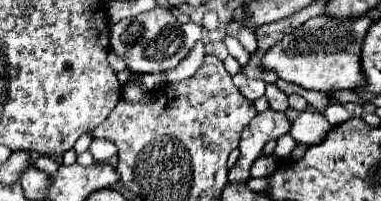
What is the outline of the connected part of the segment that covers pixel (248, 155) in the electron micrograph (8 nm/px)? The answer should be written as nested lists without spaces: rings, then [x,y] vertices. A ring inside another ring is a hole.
[[[268,109],[264,113],[258,113],[250,125],[244,127],[242,139],[240,139],[240,157],[236,165],[230,169],[228,181],[248,181],[250,179],[250,167],[256,161],[256,157],[262,153],[262,147],[268,141],[280,139],[290,131],[290,119],[286,113]]]

